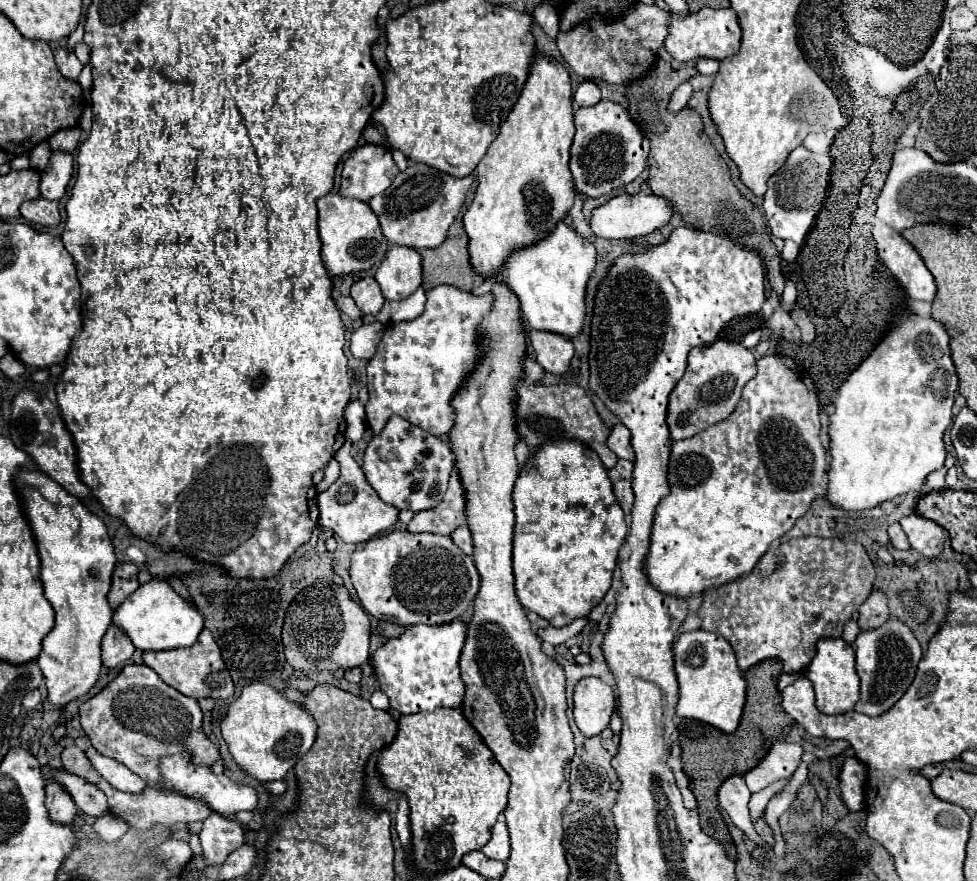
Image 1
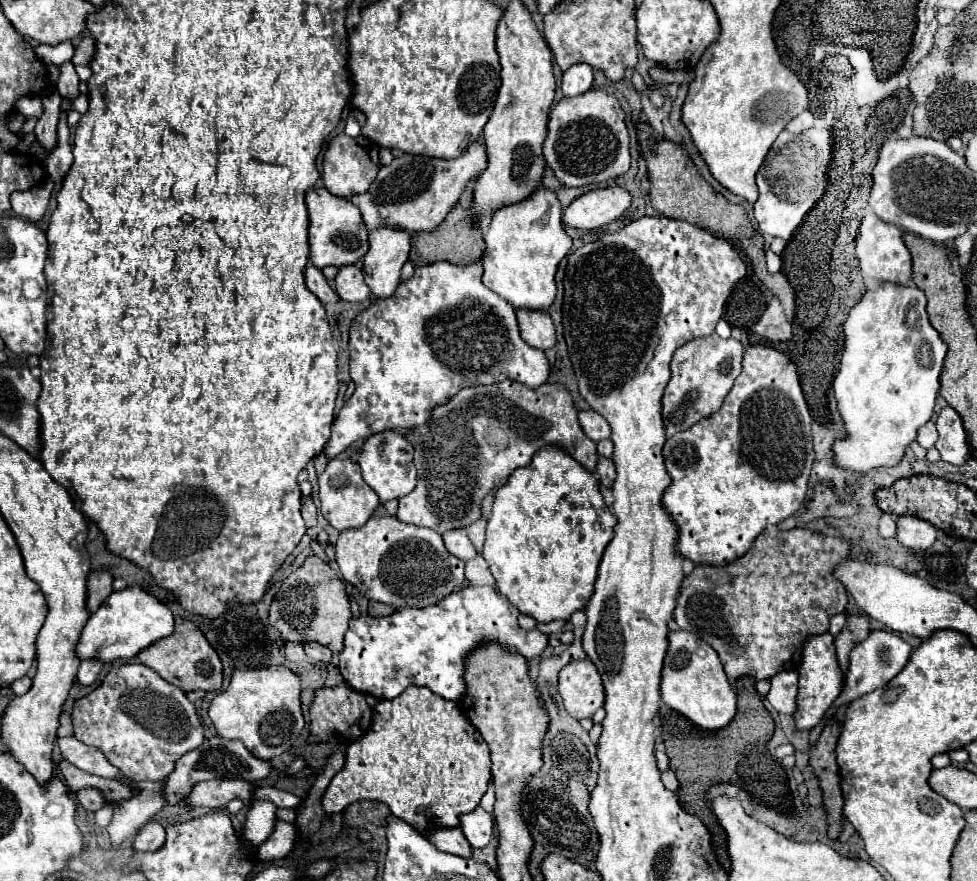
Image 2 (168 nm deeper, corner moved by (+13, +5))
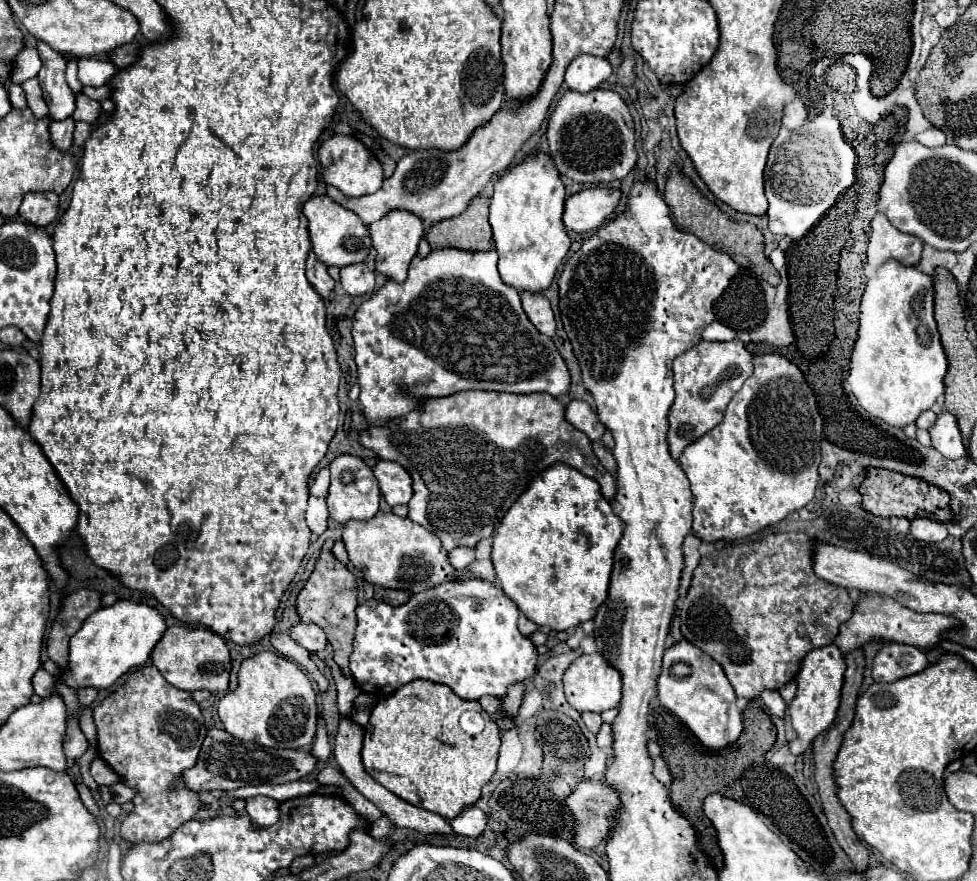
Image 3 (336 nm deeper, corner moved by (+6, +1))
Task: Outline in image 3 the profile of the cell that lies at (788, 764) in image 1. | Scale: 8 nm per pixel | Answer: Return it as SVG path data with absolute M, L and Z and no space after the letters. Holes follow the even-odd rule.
M821 646L811 650L801 664L801 670L797 674L797 696L789 706L793 728L797 730L797 739L789 743L789 750L794 755L802 754L813 742L817 734L829 728L829 724L835 720L837 708L839 708L839 696L843 686L843 674L845 674L845 660L843 652L835 646Z

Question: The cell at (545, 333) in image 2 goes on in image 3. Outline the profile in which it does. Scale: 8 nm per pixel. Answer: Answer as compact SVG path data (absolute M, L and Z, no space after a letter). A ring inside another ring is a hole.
M521 294L523 310L531 324L545 336L555 336L555 320L553 320L553 310L549 306L549 300L543 294Z

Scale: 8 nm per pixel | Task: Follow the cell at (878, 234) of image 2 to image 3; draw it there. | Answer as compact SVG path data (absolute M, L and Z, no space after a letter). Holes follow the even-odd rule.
M883 214L873 216L871 236L865 252L865 274L873 272L887 260L897 260L905 266L917 266L921 260L923 242L917 236L897 230Z

